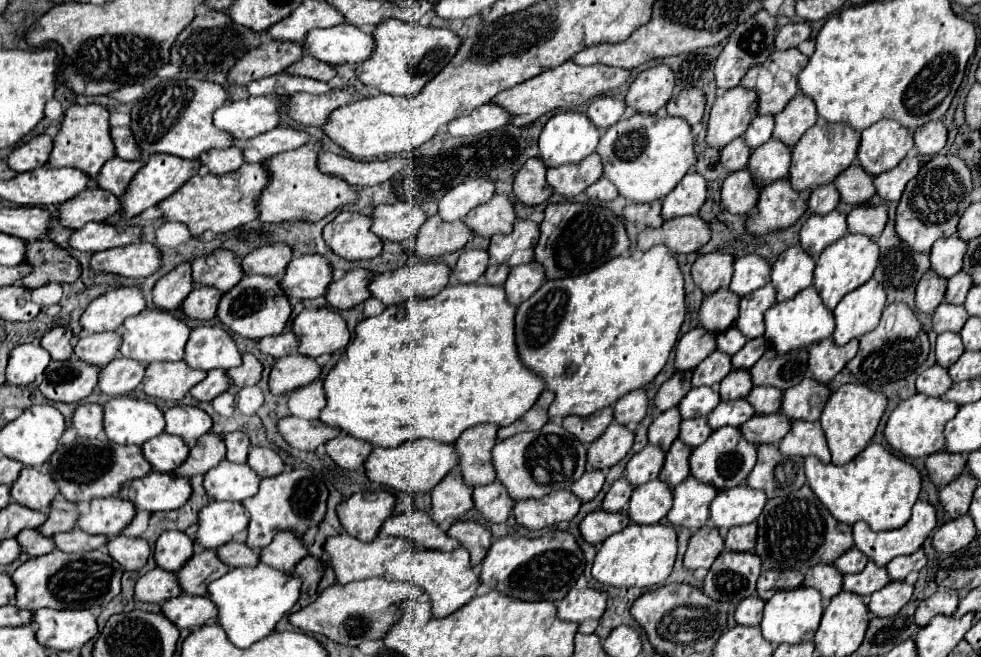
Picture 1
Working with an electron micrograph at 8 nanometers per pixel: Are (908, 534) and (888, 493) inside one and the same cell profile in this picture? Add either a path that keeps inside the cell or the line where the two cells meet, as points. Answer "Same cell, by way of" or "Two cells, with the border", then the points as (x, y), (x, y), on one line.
Two cells, with the border (853, 525), (859, 521), (866, 522), (874, 532), (885, 532), (901, 528), (904, 524), (908, 523), (912, 508), (919, 499)

